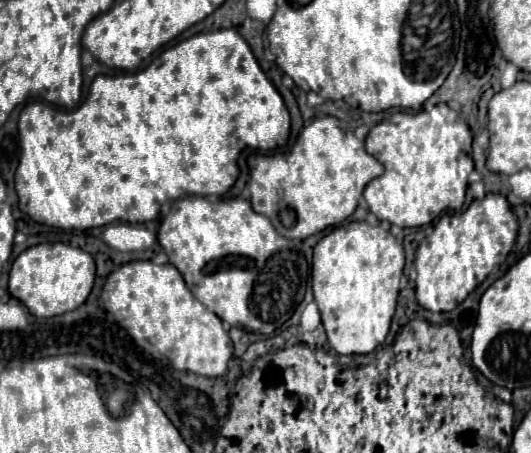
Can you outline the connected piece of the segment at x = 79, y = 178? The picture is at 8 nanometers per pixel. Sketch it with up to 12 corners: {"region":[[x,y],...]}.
{"region":[[236,29],[22,109],[36,223],[224,195],[290,115]]}

